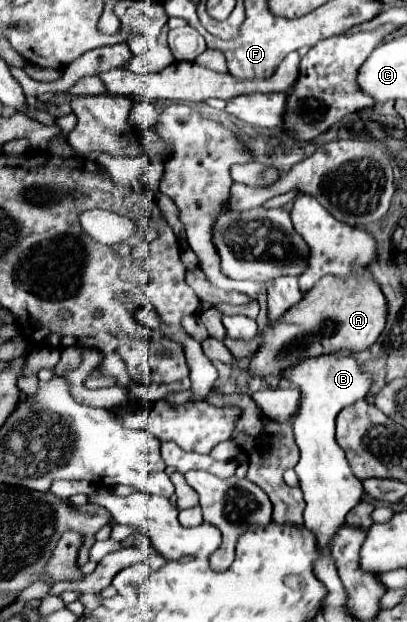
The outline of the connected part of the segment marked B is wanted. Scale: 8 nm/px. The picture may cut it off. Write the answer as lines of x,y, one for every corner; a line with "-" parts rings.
331,353
299,361
295,367
279,373
301,391
301,407
293,421
295,443
301,451
301,459
295,465
301,491
305,495
305,527
317,535
319,545
327,547
345,515
361,501
363,485
351,473
343,449
335,441
335,417
343,407
361,401
373,383
373,375
351,353

